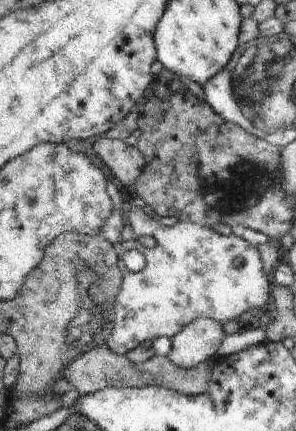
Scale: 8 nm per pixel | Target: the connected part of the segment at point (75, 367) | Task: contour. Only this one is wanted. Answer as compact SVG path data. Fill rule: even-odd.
M102 345L88 352L82 353L73 361L68 363L62 371L64 380L79 391L79 395L95 393L106 387L140 387L148 385L163 386L179 392L183 395L197 395L208 388L212 369L216 366L216 359L211 359L192 367L184 367L172 364L167 357L150 357L146 362L131 363L125 355L113 353L106 345Z

